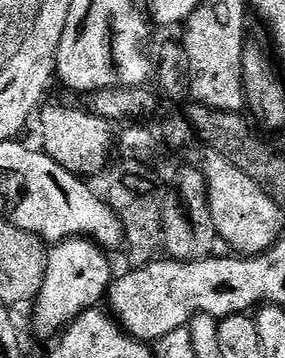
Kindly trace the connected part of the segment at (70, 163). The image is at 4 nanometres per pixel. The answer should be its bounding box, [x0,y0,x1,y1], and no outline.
[39,102,112,176]

